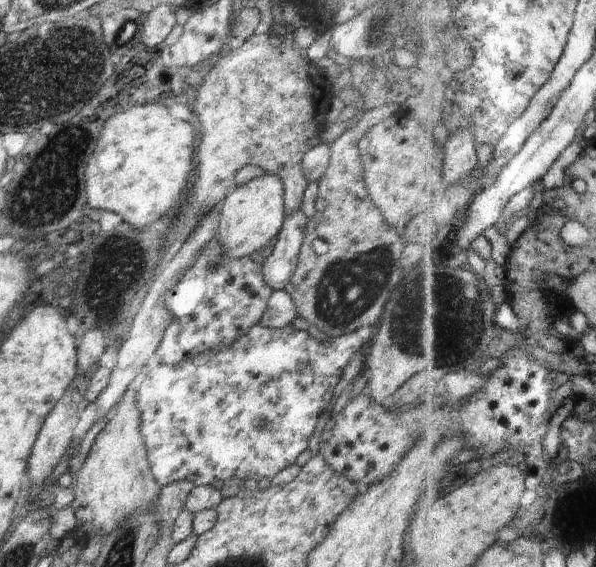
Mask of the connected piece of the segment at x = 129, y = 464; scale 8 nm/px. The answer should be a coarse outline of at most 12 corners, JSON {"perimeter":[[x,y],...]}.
{"perimeter":[[136,393],[99,430],[76,470],[64,539],[82,549],[150,509]]}

